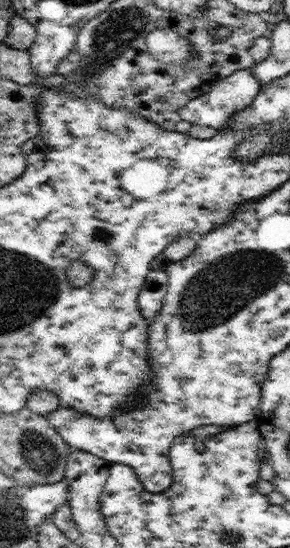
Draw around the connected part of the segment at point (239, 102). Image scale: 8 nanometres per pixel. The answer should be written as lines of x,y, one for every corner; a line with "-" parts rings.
239,69
236,73
225,77
214,84
206,95
195,98
178,110
181,120
190,122
192,125
203,125
211,128
227,128
228,122
234,113
238,113
251,104
261,90
261,83
255,76
254,69

